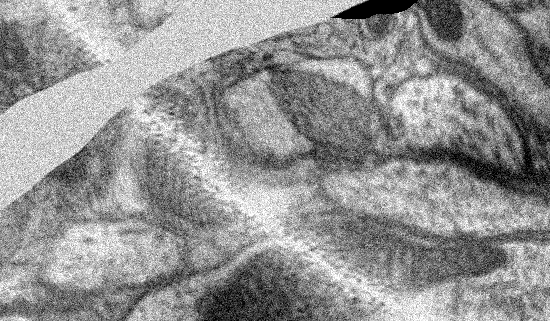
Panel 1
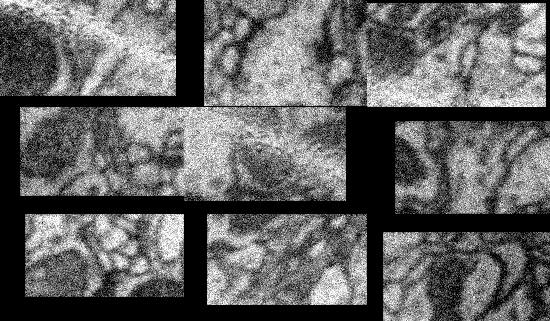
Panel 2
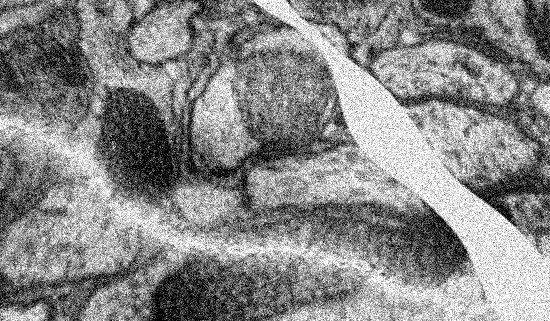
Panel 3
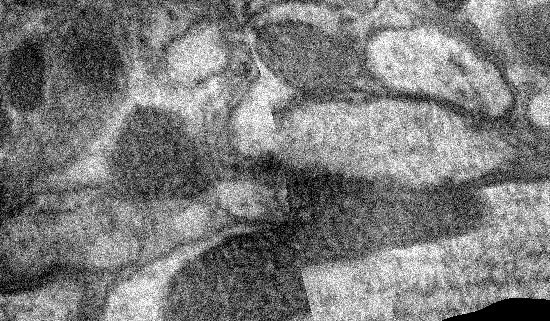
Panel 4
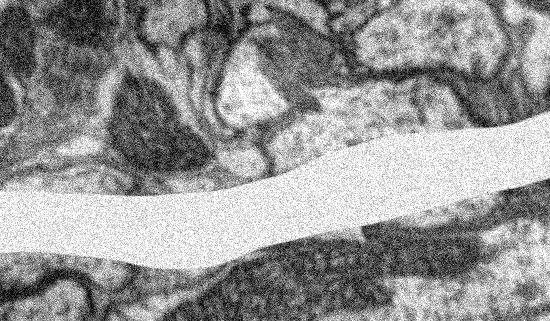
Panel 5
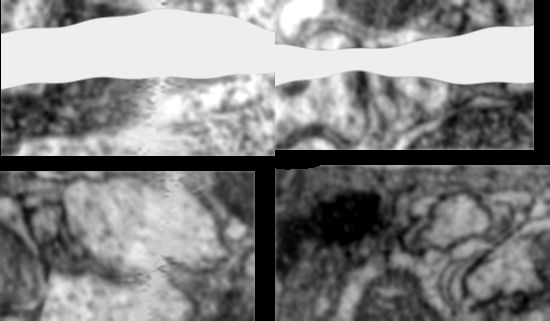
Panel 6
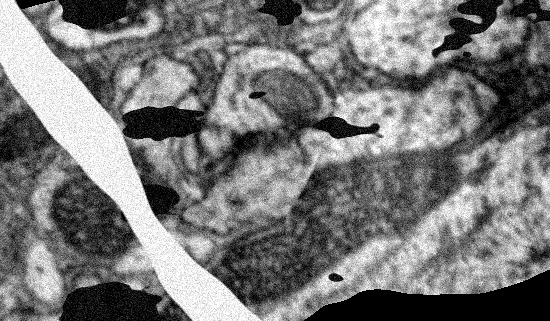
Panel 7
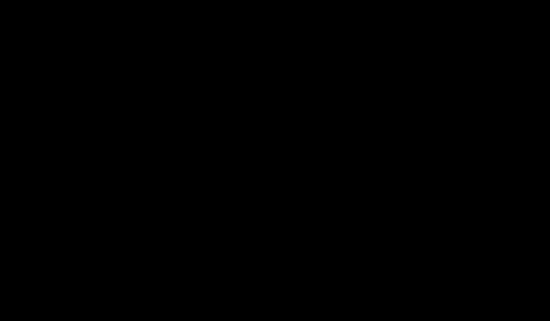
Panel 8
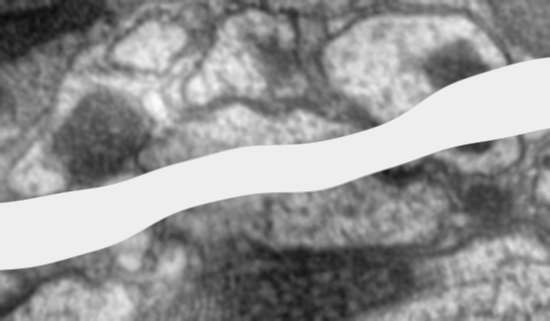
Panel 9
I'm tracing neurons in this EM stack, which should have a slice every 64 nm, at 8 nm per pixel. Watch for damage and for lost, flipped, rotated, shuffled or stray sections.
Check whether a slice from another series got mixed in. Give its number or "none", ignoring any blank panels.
2

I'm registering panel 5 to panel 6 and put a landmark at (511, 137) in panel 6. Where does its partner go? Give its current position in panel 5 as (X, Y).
(265, 300)

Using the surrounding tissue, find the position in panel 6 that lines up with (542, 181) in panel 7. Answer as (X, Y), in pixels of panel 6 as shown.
(259, 102)

